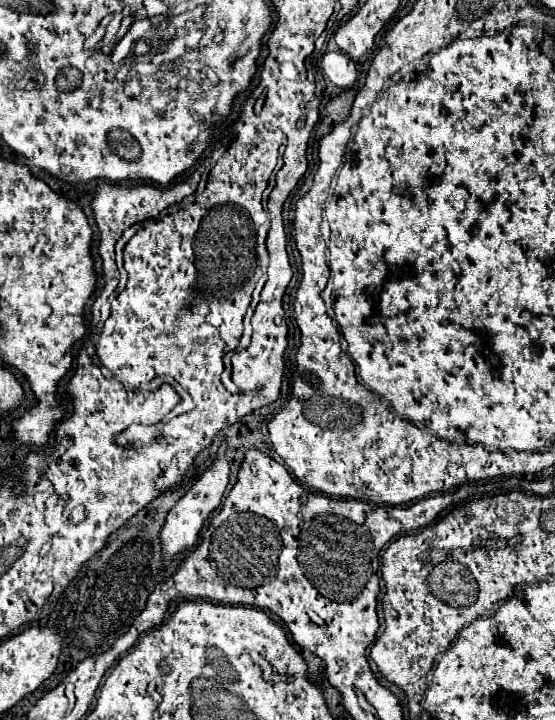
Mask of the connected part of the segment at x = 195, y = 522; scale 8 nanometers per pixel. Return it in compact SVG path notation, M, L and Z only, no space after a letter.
M222 442L220 448L218 448L218 452L216 452L214 464L196 480L196 484L168 512L166 524L164 524L162 532L160 532L160 540L162 540L162 546L164 546L164 552L166 552L164 556L166 558L174 558L176 552L180 552L184 548L192 548L198 542L198 532L200 532L204 520L210 516L210 512L214 508L220 506L224 490L228 486L228 474L230 474L230 464L226 460L226 450L228 450L228 444Z

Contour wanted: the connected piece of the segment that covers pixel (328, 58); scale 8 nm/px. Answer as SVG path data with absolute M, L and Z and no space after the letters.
M326 52L322 57L325 76L340 88L348 88L356 80L356 64L342 52Z

